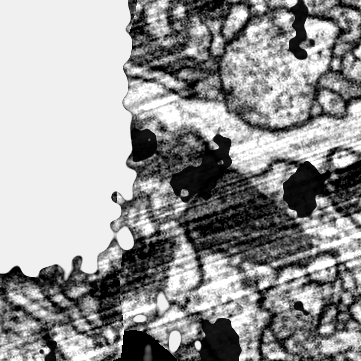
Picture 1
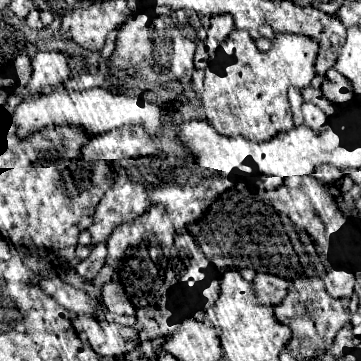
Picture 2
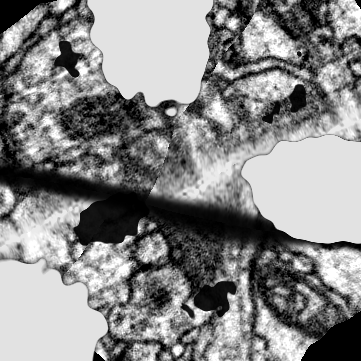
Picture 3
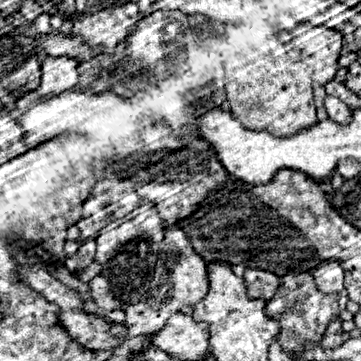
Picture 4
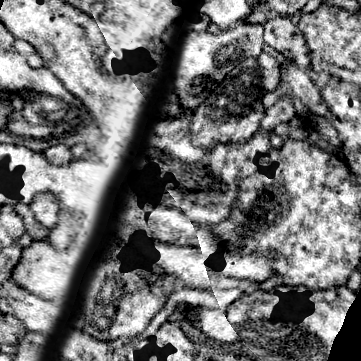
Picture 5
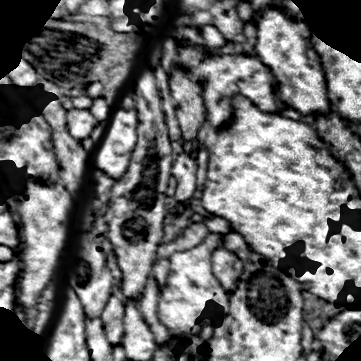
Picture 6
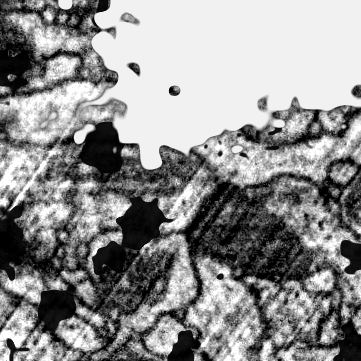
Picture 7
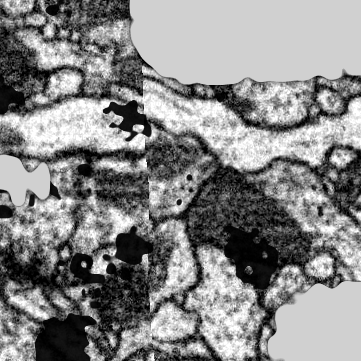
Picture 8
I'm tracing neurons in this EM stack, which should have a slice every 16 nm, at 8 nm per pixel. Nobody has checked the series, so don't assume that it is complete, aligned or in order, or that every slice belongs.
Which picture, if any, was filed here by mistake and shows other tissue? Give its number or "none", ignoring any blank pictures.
6

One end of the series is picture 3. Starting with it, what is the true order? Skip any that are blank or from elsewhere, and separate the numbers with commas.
3, 5, 2, 4, 1, 8, 7

